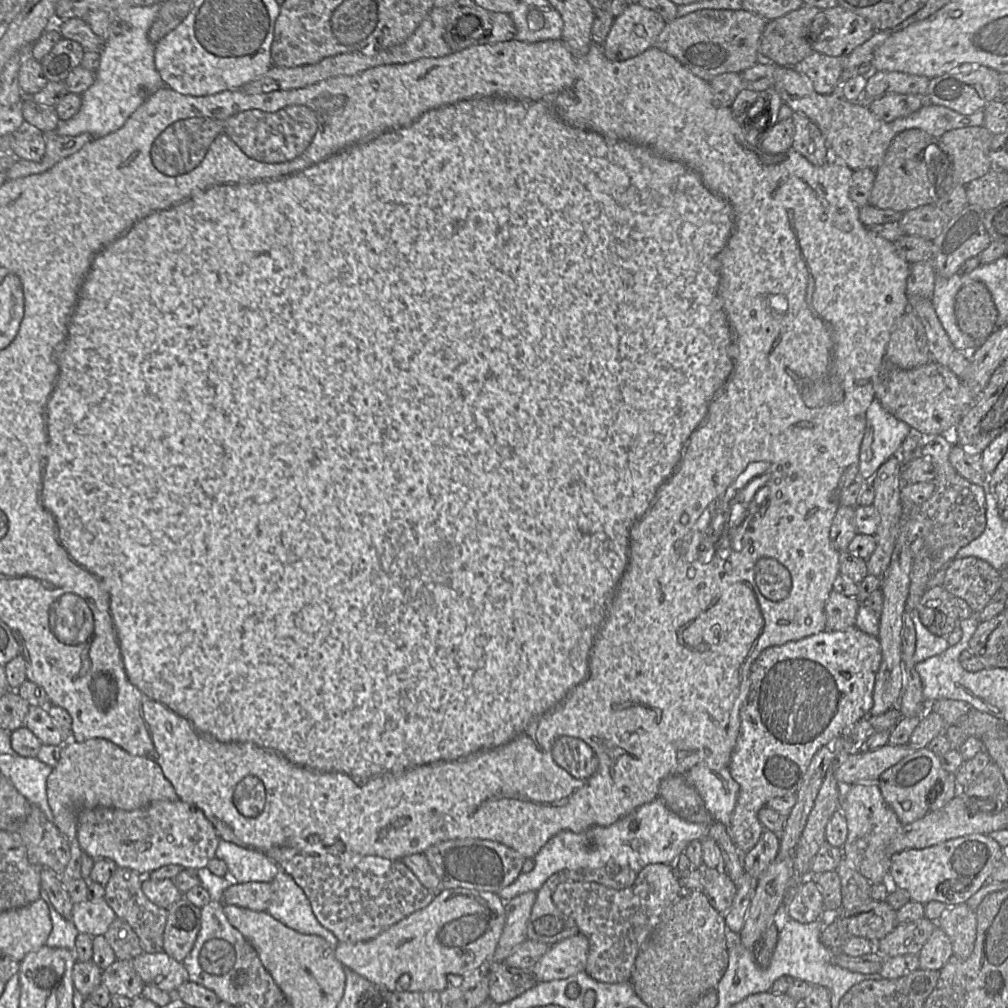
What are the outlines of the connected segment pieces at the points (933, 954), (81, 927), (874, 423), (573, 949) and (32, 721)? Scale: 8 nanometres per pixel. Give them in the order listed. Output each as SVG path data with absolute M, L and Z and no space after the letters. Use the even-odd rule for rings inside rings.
M937 926L918 953L919 968L940 970L952 956L952 943L947 934Z
M105 900L80 902L73 906L72 922L80 934L104 935L115 918L115 912Z
M875 398L866 411L866 428L859 452L858 480L871 480L880 466L891 456L899 454L911 427L887 412Z
M577 933L549 946L530 970L537 983L568 978L585 969L588 950L587 937Z
M32 707L25 718L27 727L44 745L63 746L66 738L47 711L47 707Z

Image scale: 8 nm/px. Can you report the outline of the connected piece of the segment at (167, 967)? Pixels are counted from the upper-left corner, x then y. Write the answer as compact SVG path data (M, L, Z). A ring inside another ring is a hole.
M143 952L131 962L145 985L153 985L172 996L175 996L180 985L189 981L183 963L171 958L165 952L150 954Z

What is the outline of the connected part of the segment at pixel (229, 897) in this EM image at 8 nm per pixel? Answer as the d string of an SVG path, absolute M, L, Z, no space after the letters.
M233 882L223 893L222 903L253 911L266 911L273 899L271 882Z

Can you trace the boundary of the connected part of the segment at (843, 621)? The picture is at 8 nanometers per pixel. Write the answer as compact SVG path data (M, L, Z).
M832 590L825 603L826 630L842 631L855 626L860 604L856 597L847 597Z

